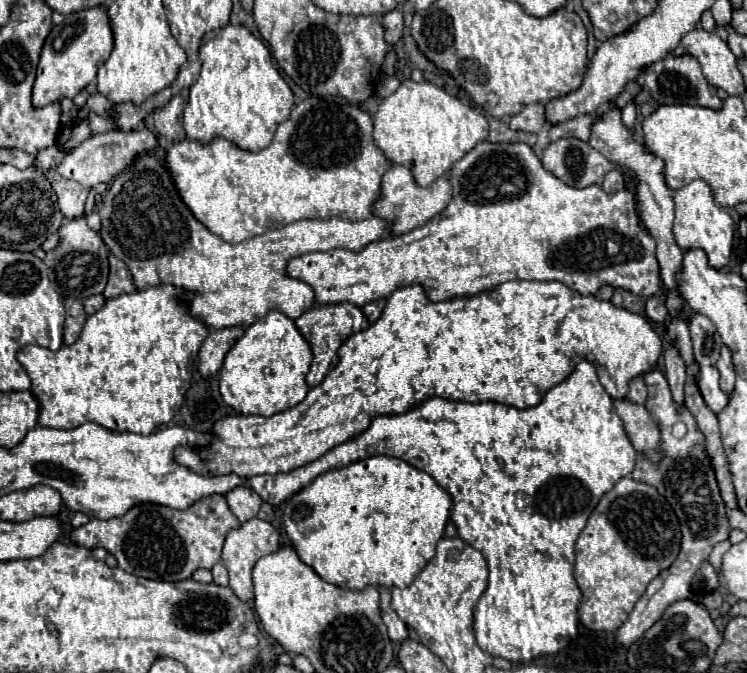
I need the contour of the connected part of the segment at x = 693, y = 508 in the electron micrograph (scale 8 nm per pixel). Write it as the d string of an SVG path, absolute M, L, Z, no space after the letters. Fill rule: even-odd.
M654 369L652 373L644 375L644 383L648 387L646 409L662 433L662 441L660 441L662 443L662 461L658 465L654 465L648 459L644 459L644 455L638 453L638 461L636 461L636 469L632 471L632 477L636 481L654 485L660 491L660 495L664 495L668 499L676 517L680 519L682 547L680 547L678 559L648 585L646 593L640 597L640 601L636 603L636 607L632 609L628 619L616 631L616 643L622 647L630 647L634 641L638 641L644 635L644 631L648 631L662 617L662 611L670 603L690 597L690 581L692 581L694 573L698 571L702 561L708 559L714 545L718 545L720 541L724 541L728 537L726 507L724 507L724 501L722 501L718 485L716 485L710 457L704 451L704 435L698 431L690 411L686 407L678 407L672 401L666 377L660 369Z

